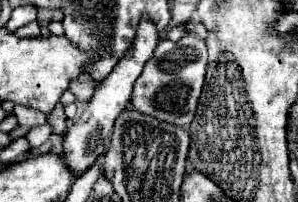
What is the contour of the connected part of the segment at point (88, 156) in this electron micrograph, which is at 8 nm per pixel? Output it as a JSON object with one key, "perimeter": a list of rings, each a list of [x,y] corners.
{"perimeter":[[[143,18],[135,36],[135,42],[127,50],[125,58],[113,68],[113,72],[95,88],[93,98],[89,100],[87,110],[77,118],[77,122],[67,130],[65,134],[65,158],[67,166],[75,170],[75,174],[83,174],[95,160],[105,152],[105,142],[113,130],[115,118],[127,108],[131,92],[133,92],[133,82],[139,78],[145,62],[153,56],[153,50],[157,46],[157,30],[149,18]]]}

